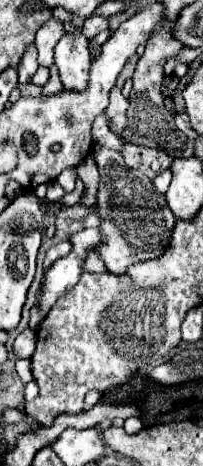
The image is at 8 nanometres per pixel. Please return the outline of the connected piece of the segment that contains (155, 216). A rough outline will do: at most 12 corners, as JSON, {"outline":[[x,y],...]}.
{"outline":[[95,145],[96,253],[110,273],[160,257],[176,221],[142,171]]}

